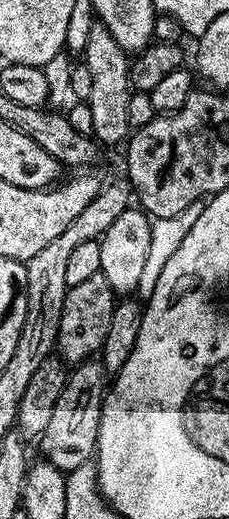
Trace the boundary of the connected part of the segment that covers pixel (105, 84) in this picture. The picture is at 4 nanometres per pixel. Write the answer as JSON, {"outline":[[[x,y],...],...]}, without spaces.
{"outline":[[[100,21],[94,22],[91,35],[87,37],[87,45],[83,52],[83,70],[91,77],[91,93],[87,104],[91,109],[94,131],[92,138],[98,144],[121,143],[124,144],[131,134],[127,119],[128,106],[134,92],[129,86],[130,56],[111,37],[111,33]]]}

